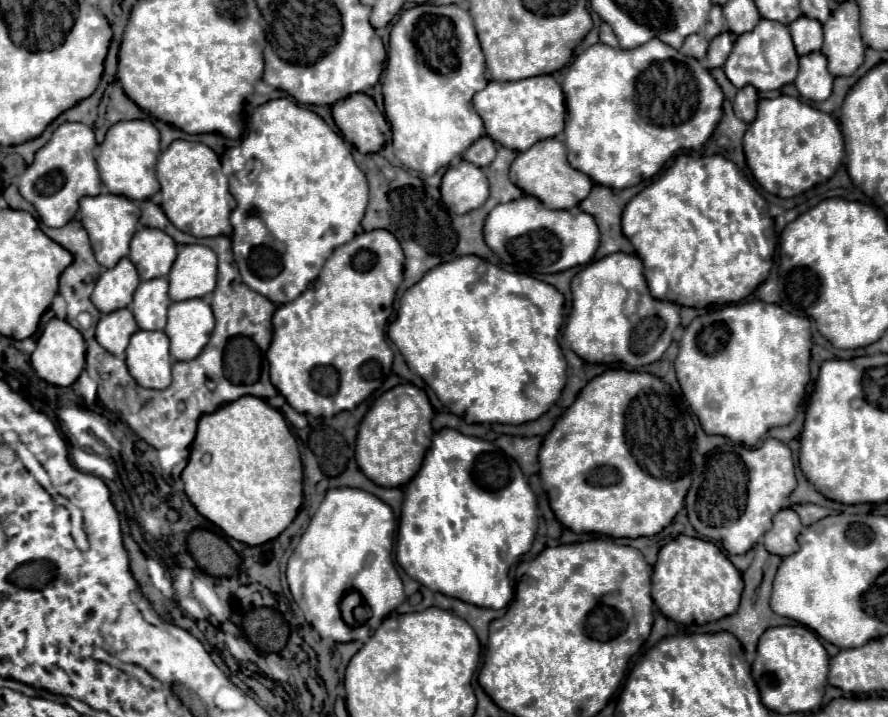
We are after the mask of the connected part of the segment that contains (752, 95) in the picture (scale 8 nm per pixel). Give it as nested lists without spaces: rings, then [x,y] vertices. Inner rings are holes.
[[[746,85],[738,91],[734,99],[734,113],[738,119],[752,123],[756,115],[756,105],[758,105],[758,91],[752,85]]]

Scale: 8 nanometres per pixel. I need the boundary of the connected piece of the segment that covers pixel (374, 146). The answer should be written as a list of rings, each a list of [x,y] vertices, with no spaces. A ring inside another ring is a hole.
[[[354,93],[354,95],[348,95],[346,99],[336,101],[332,105],[332,117],[334,117],[340,133],[344,135],[344,139],[350,141],[360,153],[380,151],[382,145],[386,143],[383,133],[390,133],[390,125],[384,114],[377,108],[374,99],[364,93]]]

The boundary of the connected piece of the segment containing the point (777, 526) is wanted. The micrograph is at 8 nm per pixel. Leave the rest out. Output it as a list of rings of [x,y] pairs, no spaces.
[[[780,509],[772,519],[772,529],[762,537],[764,547],[780,557],[792,555],[798,549],[796,537],[802,531],[800,517],[794,509]]]

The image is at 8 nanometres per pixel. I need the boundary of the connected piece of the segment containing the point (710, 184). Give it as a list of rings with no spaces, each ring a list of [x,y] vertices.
[[[678,155],[622,213],[622,231],[642,259],[650,293],[698,309],[738,303],[766,281],[777,245],[772,223],[764,197],[722,155]]]

